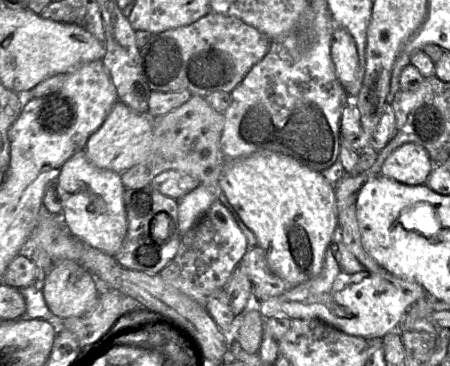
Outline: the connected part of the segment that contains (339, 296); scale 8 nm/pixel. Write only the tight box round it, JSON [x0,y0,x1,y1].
[259,225,425,342]

